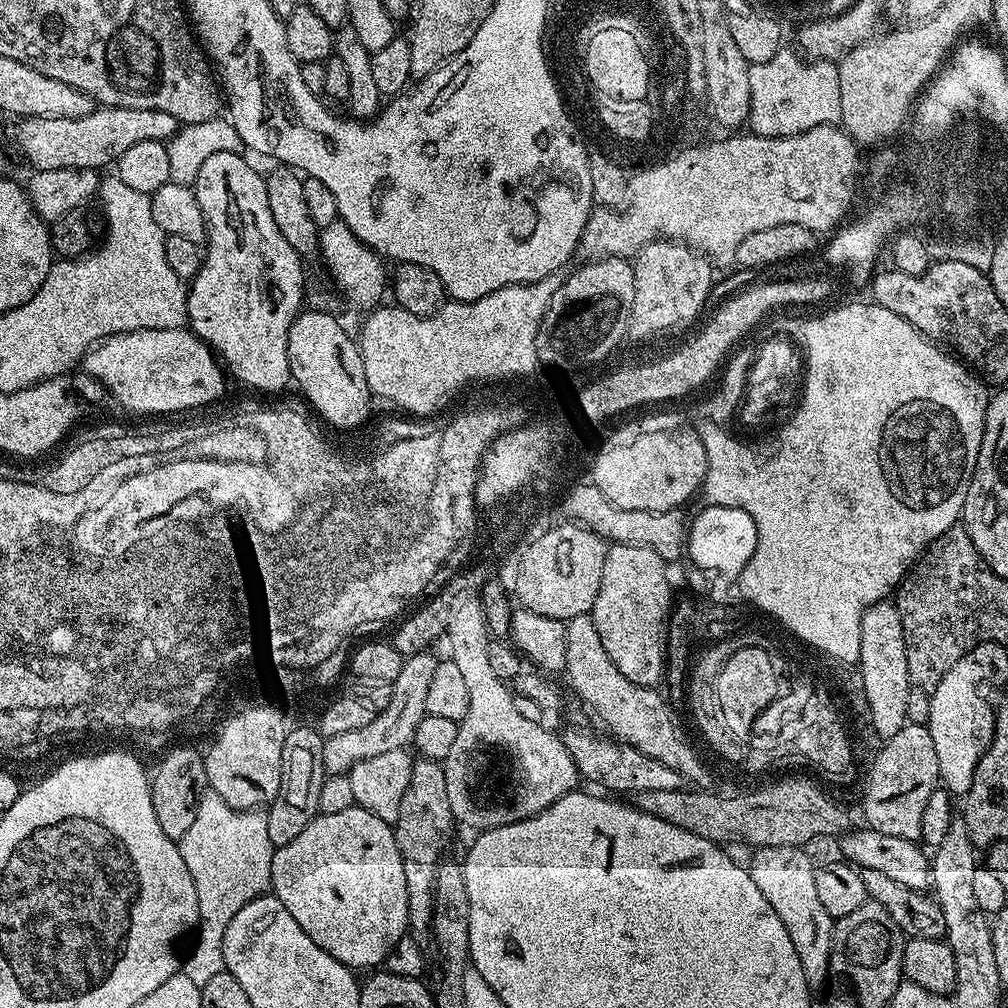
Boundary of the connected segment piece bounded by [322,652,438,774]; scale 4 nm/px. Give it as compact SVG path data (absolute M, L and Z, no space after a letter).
M428 652L407 657L402 666L402 674L394 681L395 691L386 710L373 715L370 726L362 730L346 730L346 734L334 734L324 741L322 762L328 774L347 774L358 762L366 758L375 758L377 754L387 754L390 750L407 749L412 744L418 730L418 722L426 715L426 694L430 691L430 677L433 676L438 660Z

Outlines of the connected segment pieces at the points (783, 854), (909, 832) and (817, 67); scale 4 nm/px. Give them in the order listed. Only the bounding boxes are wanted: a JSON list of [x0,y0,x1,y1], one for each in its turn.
[[747,846,834,990],[864,724,940,841],[750,46,841,136]]

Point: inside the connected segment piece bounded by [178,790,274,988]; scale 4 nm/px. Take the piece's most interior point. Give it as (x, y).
(229, 854)

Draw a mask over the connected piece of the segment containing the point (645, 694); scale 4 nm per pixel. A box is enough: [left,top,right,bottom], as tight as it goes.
[563,615,713,790]

